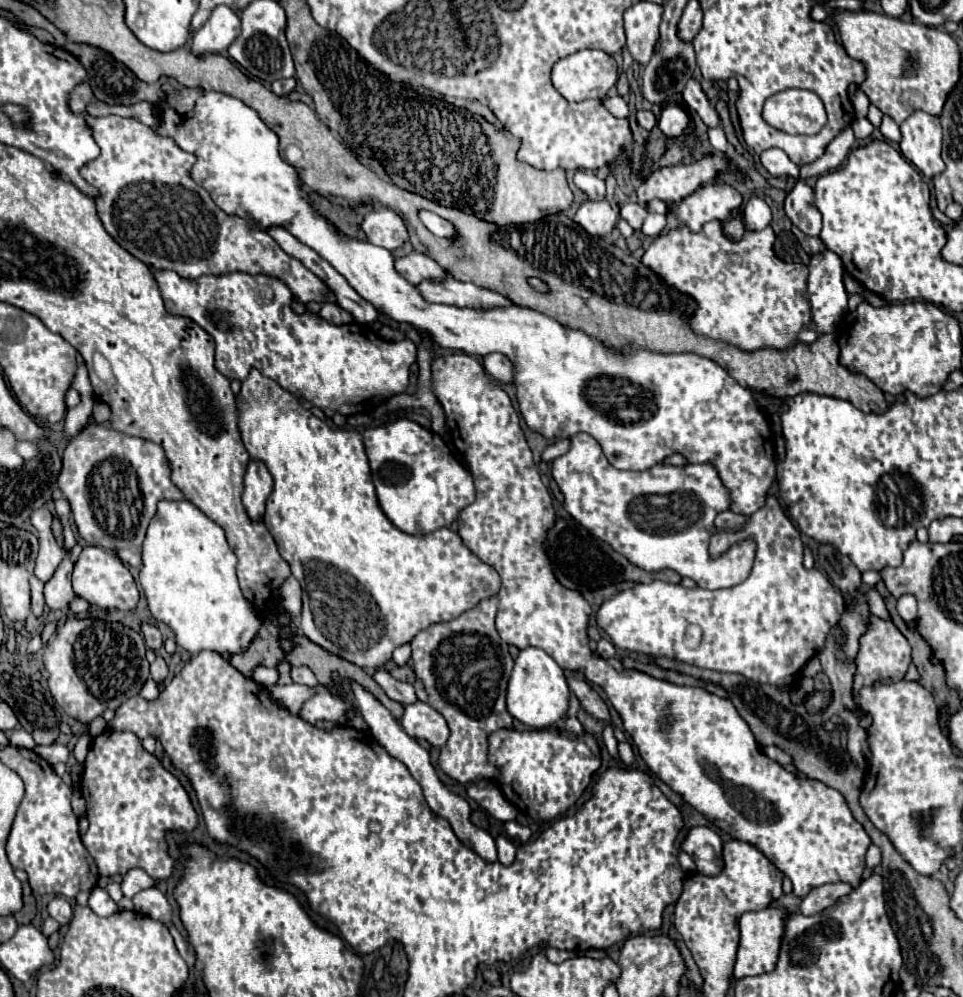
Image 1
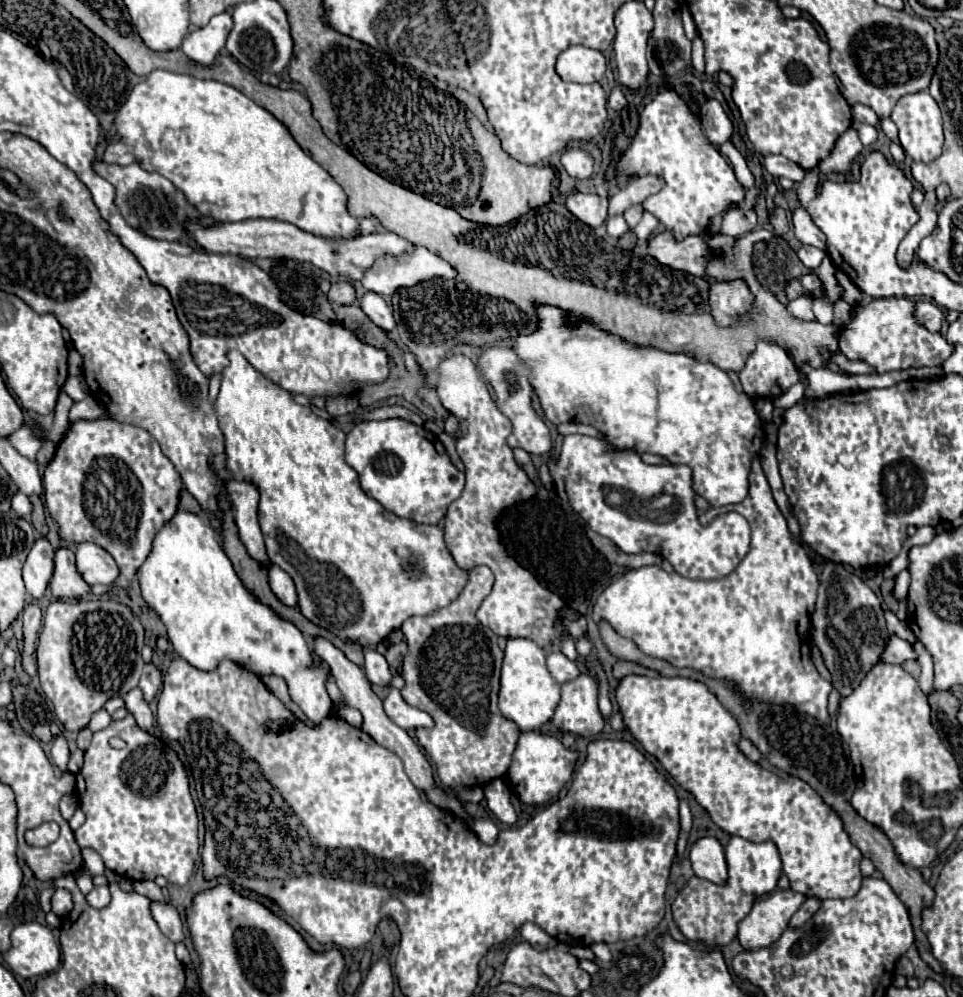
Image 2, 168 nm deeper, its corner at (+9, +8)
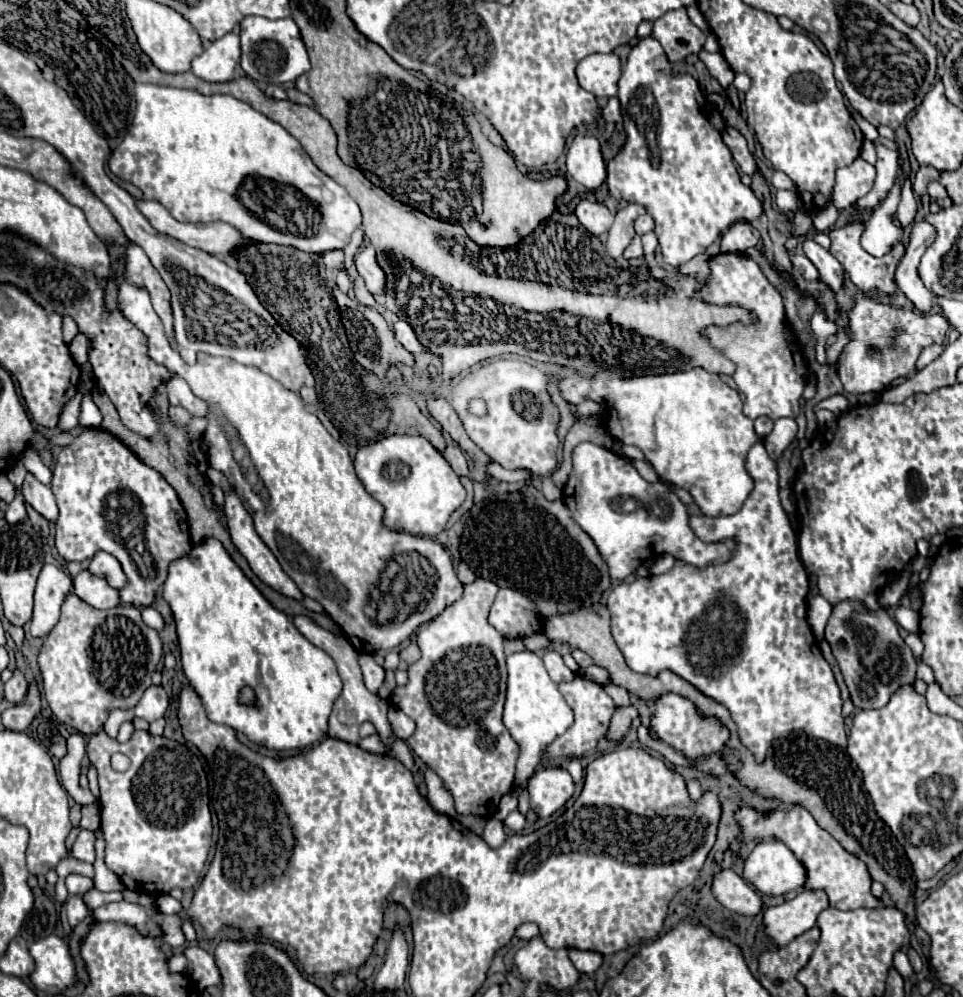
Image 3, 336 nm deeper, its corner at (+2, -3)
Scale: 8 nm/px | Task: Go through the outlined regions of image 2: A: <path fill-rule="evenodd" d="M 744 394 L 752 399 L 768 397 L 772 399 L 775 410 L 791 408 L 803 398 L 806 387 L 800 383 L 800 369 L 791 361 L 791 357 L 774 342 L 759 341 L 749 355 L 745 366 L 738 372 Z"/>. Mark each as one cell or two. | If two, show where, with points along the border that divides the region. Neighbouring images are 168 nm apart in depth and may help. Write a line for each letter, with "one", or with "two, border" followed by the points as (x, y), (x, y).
A: two, border (799, 383), (794, 383), (772, 399)

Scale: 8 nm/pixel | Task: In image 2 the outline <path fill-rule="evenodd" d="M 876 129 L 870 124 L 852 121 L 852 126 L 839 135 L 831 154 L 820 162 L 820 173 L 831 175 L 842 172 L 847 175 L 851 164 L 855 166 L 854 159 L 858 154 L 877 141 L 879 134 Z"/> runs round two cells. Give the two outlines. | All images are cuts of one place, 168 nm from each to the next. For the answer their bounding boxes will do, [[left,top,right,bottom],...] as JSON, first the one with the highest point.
[[852,121,879,149],[820,126,866,175]]

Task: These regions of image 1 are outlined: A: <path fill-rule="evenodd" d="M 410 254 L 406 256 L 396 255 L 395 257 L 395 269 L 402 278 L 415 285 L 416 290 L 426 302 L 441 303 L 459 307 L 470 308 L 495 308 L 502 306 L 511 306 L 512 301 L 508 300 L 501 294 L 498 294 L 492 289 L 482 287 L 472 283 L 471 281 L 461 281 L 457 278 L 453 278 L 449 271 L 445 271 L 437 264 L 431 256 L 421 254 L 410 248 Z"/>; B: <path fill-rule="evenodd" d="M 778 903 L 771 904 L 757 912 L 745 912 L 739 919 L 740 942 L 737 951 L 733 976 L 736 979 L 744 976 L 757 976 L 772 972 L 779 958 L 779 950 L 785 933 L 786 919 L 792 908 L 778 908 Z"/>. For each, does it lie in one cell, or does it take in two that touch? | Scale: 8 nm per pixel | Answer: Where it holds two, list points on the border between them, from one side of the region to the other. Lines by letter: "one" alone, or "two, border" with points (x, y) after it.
A: two, border (445, 271), (441, 279), (423, 280), (415, 285)
B: one

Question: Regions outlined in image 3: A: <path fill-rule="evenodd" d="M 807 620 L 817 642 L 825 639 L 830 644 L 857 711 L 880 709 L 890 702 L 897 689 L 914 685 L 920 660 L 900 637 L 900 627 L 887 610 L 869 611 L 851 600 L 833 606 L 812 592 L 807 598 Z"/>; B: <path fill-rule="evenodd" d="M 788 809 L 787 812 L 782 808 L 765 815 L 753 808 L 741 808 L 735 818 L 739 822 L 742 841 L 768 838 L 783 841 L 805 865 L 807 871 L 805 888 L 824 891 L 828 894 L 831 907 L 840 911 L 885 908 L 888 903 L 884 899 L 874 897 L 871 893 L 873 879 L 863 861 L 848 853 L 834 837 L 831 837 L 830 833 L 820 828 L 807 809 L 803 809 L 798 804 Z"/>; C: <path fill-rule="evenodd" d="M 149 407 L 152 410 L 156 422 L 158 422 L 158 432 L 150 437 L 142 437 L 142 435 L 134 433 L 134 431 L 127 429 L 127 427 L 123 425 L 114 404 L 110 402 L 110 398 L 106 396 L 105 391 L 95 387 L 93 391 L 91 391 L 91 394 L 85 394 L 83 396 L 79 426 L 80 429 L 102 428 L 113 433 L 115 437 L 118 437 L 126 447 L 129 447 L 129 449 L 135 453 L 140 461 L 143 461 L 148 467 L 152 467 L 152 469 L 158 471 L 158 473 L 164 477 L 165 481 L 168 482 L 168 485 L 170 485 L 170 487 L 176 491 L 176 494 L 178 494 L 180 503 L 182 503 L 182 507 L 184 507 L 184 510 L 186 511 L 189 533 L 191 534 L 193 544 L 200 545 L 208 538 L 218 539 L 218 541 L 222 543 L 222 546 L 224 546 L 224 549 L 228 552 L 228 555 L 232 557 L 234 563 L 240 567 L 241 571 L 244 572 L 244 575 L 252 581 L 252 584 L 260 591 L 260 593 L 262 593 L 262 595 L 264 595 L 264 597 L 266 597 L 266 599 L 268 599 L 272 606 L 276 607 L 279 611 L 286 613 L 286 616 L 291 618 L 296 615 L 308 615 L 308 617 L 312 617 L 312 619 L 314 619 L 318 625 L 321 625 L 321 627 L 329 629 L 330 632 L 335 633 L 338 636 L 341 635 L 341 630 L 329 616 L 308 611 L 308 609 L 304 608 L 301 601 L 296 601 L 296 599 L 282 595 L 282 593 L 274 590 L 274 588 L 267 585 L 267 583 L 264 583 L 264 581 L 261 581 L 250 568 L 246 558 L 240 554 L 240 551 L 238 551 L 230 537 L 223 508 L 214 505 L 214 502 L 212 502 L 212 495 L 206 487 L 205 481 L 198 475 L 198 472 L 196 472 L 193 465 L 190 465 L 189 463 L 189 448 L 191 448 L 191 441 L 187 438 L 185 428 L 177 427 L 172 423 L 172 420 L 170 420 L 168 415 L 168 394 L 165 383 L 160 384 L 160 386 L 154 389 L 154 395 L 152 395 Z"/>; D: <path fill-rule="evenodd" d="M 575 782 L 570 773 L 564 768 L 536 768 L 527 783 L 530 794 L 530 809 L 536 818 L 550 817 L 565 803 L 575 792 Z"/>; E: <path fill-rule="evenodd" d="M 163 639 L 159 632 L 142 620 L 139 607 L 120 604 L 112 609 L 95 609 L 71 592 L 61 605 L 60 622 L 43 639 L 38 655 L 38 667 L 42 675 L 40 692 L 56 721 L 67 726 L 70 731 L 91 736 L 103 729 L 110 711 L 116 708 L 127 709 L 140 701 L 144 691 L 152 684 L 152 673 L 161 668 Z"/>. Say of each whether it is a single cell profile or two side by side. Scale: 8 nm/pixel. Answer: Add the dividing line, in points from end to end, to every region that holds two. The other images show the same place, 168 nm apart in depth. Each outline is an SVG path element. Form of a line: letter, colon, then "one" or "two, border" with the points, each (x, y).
A: two, border (833, 606), (823, 629), (823, 638)
B: one
C: two, border (91, 394), (91, 399), (102, 417), (101, 427)
D: one
E: one

